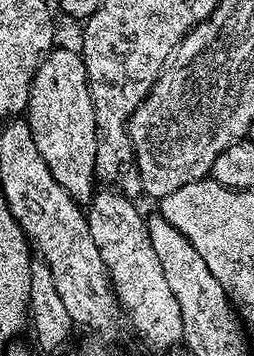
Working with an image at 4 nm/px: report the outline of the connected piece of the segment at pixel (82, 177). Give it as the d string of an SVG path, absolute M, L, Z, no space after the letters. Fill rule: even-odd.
M59 45L43 56L31 82L25 118L33 133L33 142L37 144L37 153L41 153L41 157L45 157L45 165L49 165L49 173L53 173L57 185L61 185L61 189L65 189L65 193L69 193L69 197L73 197L76 203L80 205L90 203L91 196L97 190L95 177L97 133L95 132L91 90L87 84L85 61L78 50L70 51L69 48Z

